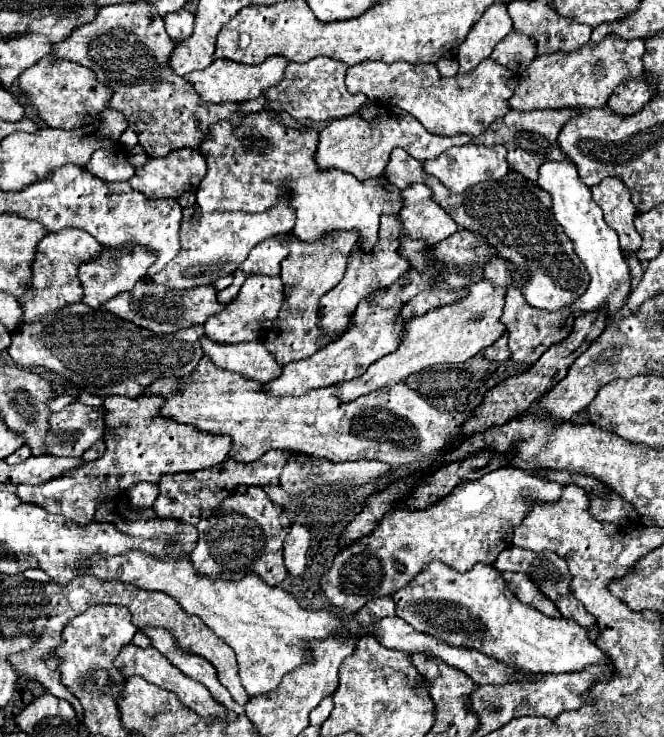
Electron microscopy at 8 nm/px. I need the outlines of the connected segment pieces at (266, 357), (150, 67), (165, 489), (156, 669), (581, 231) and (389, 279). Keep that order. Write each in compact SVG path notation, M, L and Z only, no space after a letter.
M202 337L200 343L204 347L204 355L208 355L220 369L240 373L260 383L270 383L272 379L280 377L282 365L276 363L276 359L264 347L262 341L224 345L224 343L214 343L208 337Z
M118 3L118 5L102 7L92 23L78 27L68 39L64 39L52 49L52 55L70 59L74 63L82 63L84 67L92 67L96 77L106 85L110 85L114 97L110 99L108 107L114 107L128 117L130 129L136 131L140 145L146 149L150 157L166 157L170 151L182 147L198 147L214 123L228 119L238 125L246 117L244 113L238 111L236 103L228 103L228 105L204 103L194 93L190 83L184 77L178 77L168 67L168 59L172 55L172 39L164 29L162 17L156 15L156 11L148 7L148 3Z
M268 451L266 455L262 455L260 459L256 459L252 463L236 463L234 459L228 459L226 463L222 463L224 465L222 469L210 467L210 469L202 469L202 471L194 471L194 473L190 471L190 473L164 475L162 481L158 483L160 495L154 503L154 511L158 513L158 517L174 517L174 519L180 519L182 523L196 525L200 521L200 511L216 509L224 497L228 497L236 491L238 483L262 487L276 505L288 507L292 497L288 493L284 493L284 489L280 487L280 481L278 481L278 475L282 473L288 455L290 453L284 453L284 451Z
M130 643L130 645L126 645L124 651L120 651L120 655L114 659L114 667L116 667L126 679L128 679L128 677L134 677L134 675L140 675L140 677L146 679L148 683L154 683L154 685L158 685L158 687L162 687L162 689L166 689L166 691L176 693L178 699L180 699L180 703L184 703L184 707L190 707L192 711L196 711L202 719L206 719L206 717L220 717L220 719L224 719L224 717L226 717L226 709L224 709L218 701L214 701L214 697L210 695L210 691L208 691L202 683L186 677L180 669L176 669L162 653L160 653L158 649L154 649L154 647L140 649L140 647L136 647L136 645Z
M546 161L540 165L538 171L538 187L550 193L552 197L552 211L556 221L564 227L564 233L572 239L576 247L576 255L586 265L586 271L590 273L590 285L586 293L574 303L580 311L594 311L606 305L608 319L618 319L620 311L628 299L630 293L630 269L622 257L618 233L606 225L602 217L602 209L592 199L592 191L584 187L584 183L578 177L576 165L570 161Z
M412 183L410 187L406 187L402 191L402 209L398 211L398 215L382 215L380 217L378 243L366 253L362 243L356 241L356 245L352 247L352 253L348 257L348 267L346 267L342 281L332 291L328 291L328 295L324 295L324 299L320 299L318 327L320 327L322 335L332 337L332 339L344 335L350 325L348 317L356 311L356 305L360 303L360 299L364 299L374 289L392 285L404 271L410 269L408 259L402 259L398 255L402 235L408 235L412 239L424 239L428 245L436 245L442 239L446 239L448 235L454 235L456 231L458 231L458 225L446 211L442 211L442 207L436 205L436 201L432 199L432 191L424 183Z

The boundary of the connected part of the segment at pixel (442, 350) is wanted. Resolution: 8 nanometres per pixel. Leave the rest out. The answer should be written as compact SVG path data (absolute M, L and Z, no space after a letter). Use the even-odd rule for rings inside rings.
M480 281L470 287L464 299L458 299L452 305L432 309L420 317L412 317L406 325L406 337L402 339L400 347L394 353L388 353L382 359L374 361L364 375L336 385L340 399L352 401L380 387L396 385L404 381L408 375L418 373L420 369L440 363L462 363L474 357L478 351L490 347L498 337L506 333L506 327L500 321L504 309L504 297L506 297L506 287L492 287L492 283L488 281ZM476 315L480 315L480 319L476 319Z

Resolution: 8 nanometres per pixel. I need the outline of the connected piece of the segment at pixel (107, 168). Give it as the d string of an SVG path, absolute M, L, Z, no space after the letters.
M98 149L84 169L102 181L128 181L134 175L128 159L114 157L114 149Z

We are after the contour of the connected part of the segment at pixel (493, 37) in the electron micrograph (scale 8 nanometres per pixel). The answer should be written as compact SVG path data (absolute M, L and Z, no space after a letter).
M494 3L486 9L482 19L468 31L464 43L458 49L458 73L472 71L480 61L488 59L496 43L500 43L512 31L512 19L504 3Z

